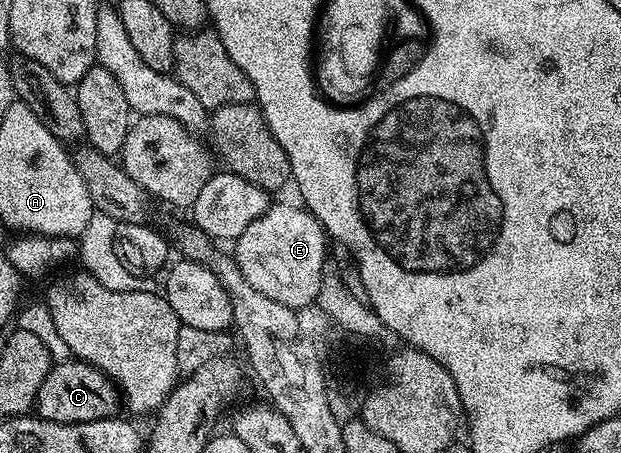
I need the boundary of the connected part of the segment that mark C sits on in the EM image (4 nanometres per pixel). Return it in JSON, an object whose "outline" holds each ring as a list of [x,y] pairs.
{"outline":[[[68,358],[62,362],[54,363],[49,369],[47,378],[43,378],[43,386],[39,388],[36,415],[42,420],[59,422],[60,424],[82,424],[107,420],[118,415],[119,389],[105,373],[87,364],[83,360]]]}

